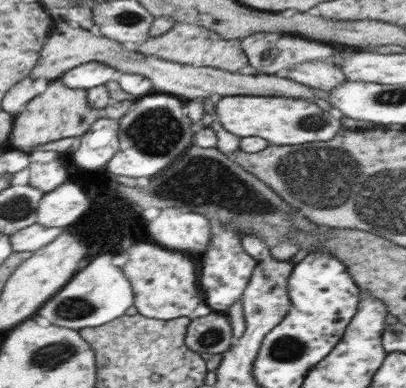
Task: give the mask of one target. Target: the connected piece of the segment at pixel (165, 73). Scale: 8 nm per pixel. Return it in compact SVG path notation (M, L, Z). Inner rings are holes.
M67 21L57 23L48 40L45 41L41 49L40 59L28 76L31 79L46 79L52 81L57 77L69 72L69 69L76 68L77 65L88 61L98 61L113 69L126 74L137 74L146 77L157 91L173 93L173 95L183 95L187 99L195 101L199 98L213 98L215 95L245 95L245 93L255 93L264 97L283 97L295 100L313 101L321 94L314 88L297 83L287 78L273 75L237 75L237 73L225 73L219 69L209 69L208 67L189 67L177 63L169 63L157 57L149 57L132 47L124 46L113 39L101 37L94 30L85 30Z

